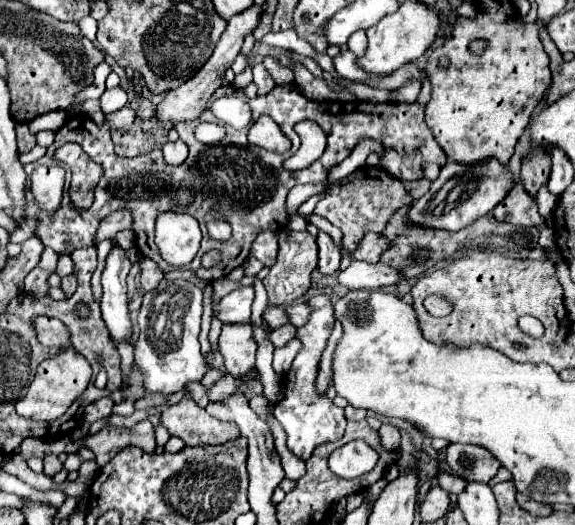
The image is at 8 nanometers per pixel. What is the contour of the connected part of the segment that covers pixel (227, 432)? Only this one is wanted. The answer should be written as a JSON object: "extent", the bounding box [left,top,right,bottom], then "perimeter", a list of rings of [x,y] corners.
{"extent":[163,398,239,446],"perimeter":[[[183,398],[177,406],[163,410],[163,426],[179,436],[187,446],[217,446],[239,438],[237,426],[233,422],[217,422],[193,400]]]}

